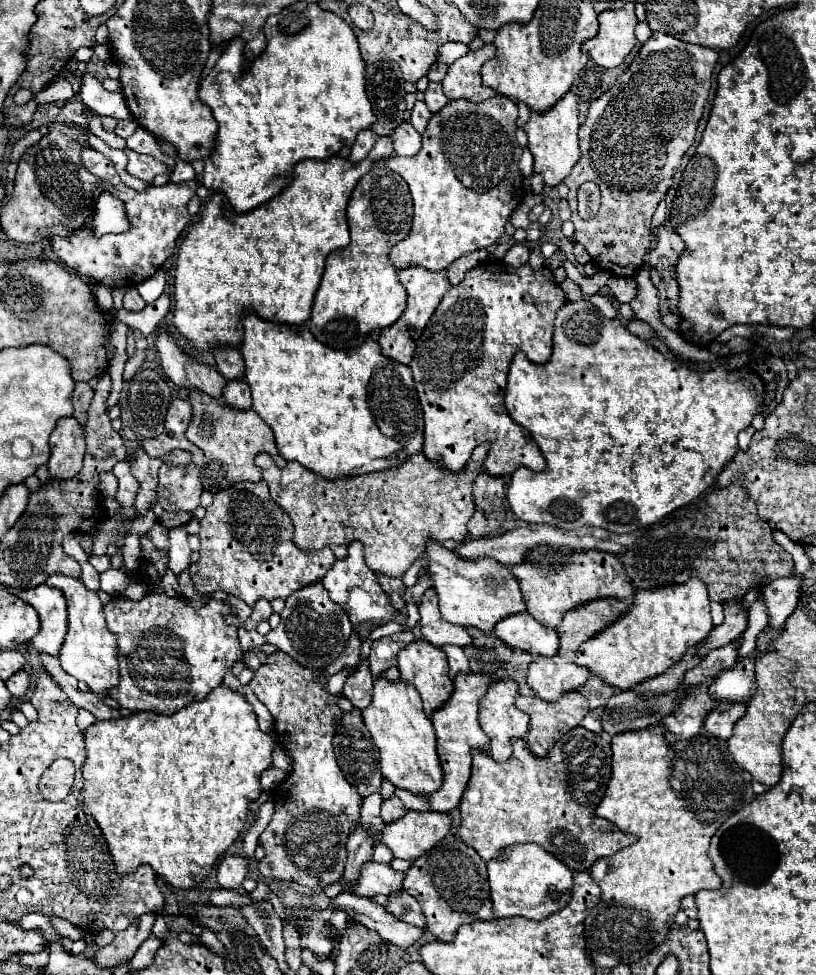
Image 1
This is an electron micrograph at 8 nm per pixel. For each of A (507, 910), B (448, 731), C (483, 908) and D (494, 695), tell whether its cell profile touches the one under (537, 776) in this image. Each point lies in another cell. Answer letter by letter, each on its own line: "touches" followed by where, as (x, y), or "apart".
A: touches (539, 846)
B: touches (470, 771)
C: touches (473, 848)
D: touches (510, 747)

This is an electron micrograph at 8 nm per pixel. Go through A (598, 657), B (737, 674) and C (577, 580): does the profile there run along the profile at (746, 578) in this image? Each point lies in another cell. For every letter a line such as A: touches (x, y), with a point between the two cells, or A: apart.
A: touches (679, 583)
B: apart
C: touches (627, 573)

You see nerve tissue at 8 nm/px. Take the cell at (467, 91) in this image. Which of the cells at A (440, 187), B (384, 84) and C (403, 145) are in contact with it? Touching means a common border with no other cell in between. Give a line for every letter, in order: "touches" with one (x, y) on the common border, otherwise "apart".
A: touches (471, 101)
B: apart
C: apart

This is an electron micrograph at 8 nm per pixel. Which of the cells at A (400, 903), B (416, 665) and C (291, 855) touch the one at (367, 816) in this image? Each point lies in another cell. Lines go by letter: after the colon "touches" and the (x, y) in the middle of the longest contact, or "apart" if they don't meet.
A: apart
B: apart
C: touches (360, 808)

